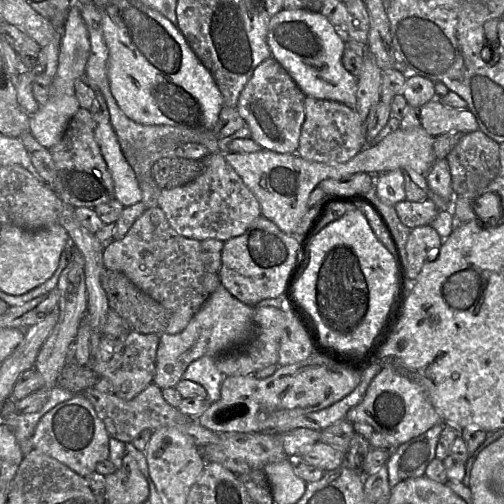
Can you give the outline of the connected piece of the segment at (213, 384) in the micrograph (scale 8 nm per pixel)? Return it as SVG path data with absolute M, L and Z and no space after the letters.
M203 356L189 364L183 378L199 383L207 391L210 403L221 397L221 384L224 376L216 366L215 357Z

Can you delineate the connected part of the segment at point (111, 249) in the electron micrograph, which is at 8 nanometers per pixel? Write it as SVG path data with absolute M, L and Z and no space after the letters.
M159 206L146 208L122 239L106 243L103 262L107 269L125 274L138 288L164 306L169 314L169 324L166 328L169 334L182 332L210 295L221 285L219 274L209 271L201 259L201 241L178 234Z

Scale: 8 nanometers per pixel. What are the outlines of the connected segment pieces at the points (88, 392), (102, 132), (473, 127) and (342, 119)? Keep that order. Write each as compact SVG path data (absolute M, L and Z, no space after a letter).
M151 383L146 389L131 400L124 400L115 393L102 393L95 388L88 388L82 392L93 405L98 417L105 424L105 428L110 437L124 443L132 442L134 438L143 430L155 431L164 427L174 427L192 438L199 448L216 443L219 434L202 426L197 417L182 413L178 408L171 406L163 397L162 389Z
M95 85L97 102L88 110L95 122L95 140L100 147L114 182L115 199L127 207L142 201L142 191L135 172L125 159L111 126L106 101Z
M434 97L419 108L419 118L420 126L432 137L452 132L467 134L478 130L476 119L468 109L452 108L443 104L438 97Z
M306 96L305 119L297 149L300 157L321 163L344 163L357 155L366 145L366 123L362 122L355 109L337 101Z

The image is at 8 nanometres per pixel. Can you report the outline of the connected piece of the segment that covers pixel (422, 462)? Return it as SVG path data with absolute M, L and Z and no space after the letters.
M443 423L436 424L392 450L385 464L391 488L408 478L425 475L427 466L436 458L436 446L443 427Z

